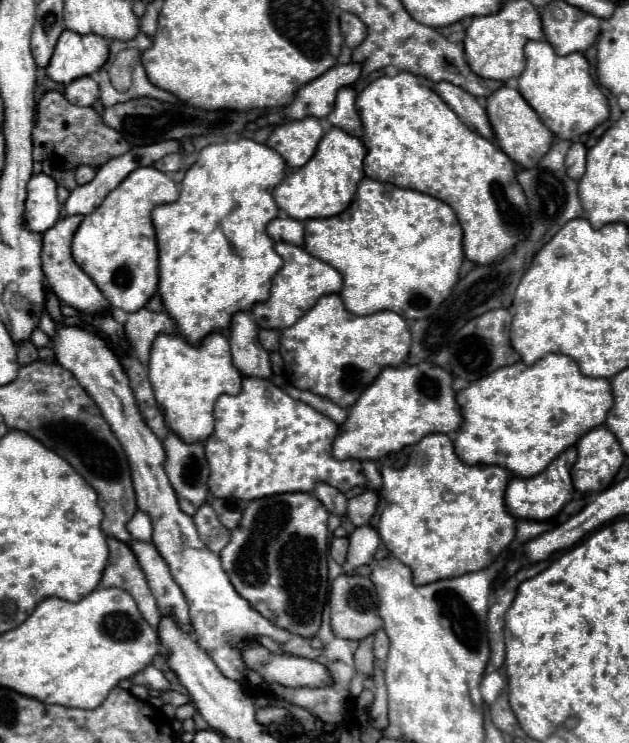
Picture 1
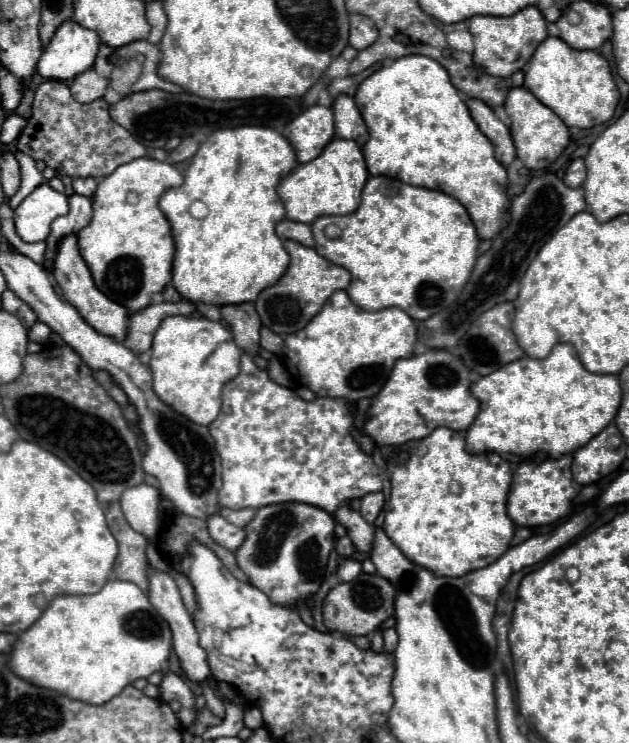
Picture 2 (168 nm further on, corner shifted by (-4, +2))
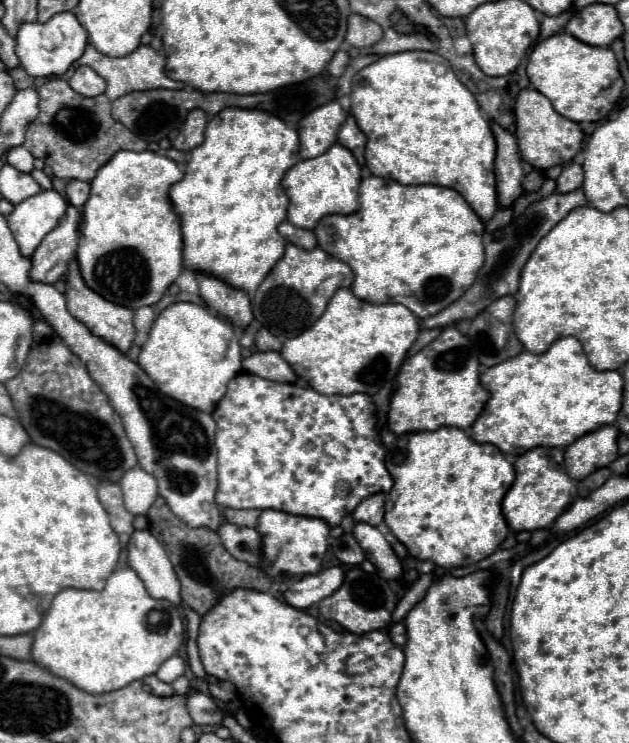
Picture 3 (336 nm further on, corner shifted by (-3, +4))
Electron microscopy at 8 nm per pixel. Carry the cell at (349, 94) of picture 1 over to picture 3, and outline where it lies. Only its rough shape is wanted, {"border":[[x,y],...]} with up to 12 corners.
{"border":[[349,113],[337,133],[337,143],[347,147],[363,167],[365,133]]}

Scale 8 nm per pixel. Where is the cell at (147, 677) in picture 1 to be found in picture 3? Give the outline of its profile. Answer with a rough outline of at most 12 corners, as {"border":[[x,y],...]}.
{"border":[[203,693],[187,697],[193,723],[215,725],[223,719],[221,705]]}

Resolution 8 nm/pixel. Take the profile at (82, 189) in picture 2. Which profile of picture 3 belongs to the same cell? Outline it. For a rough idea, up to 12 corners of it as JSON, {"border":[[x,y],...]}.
{"border":[[69,181],[67,199],[75,207],[83,207],[89,199],[87,181]]}

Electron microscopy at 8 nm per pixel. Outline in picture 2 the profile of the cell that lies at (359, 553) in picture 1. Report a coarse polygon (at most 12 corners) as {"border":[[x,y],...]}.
{"border":[[354,559],[338,565],[336,577],[342,583],[354,581],[362,565]]}

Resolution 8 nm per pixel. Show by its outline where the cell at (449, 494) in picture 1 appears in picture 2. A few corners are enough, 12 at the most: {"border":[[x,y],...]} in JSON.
{"border":[[438,427],[386,455],[384,531],[446,577],[506,553],[510,465]]}

